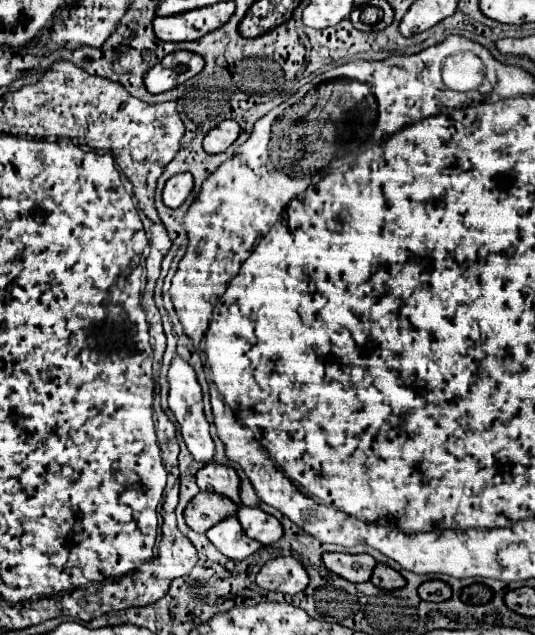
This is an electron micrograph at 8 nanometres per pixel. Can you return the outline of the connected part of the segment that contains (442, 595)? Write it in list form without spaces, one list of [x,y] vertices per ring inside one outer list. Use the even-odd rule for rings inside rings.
[[[432,579],[432,581],[424,581],[418,589],[420,593],[420,599],[422,601],[446,601],[452,597],[452,589],[450,585],[446,585],[444,581],[438,581],[438,579]]]

